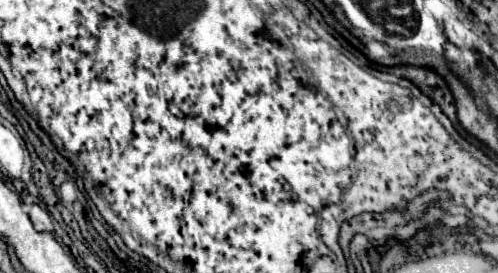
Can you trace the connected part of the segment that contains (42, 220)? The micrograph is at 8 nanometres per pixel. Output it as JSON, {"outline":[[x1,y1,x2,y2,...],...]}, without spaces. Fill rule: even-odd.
{"outline":[[32,204,28,216,30,216,30,220,32,220,32,224,38,232,52,232,54,230,52,218,50,218,48,210,42,204]]}

